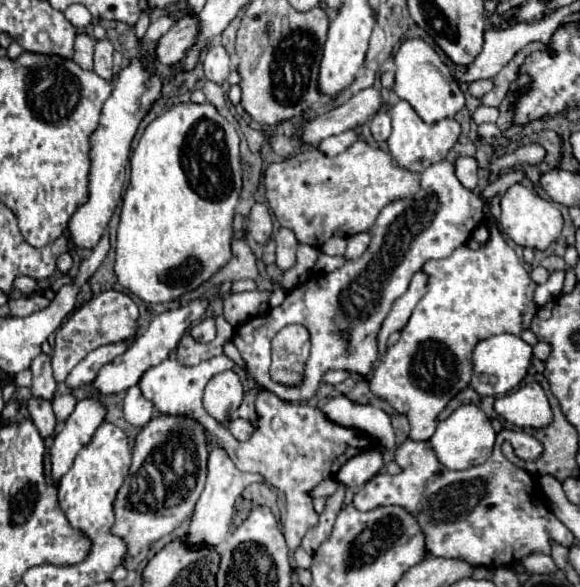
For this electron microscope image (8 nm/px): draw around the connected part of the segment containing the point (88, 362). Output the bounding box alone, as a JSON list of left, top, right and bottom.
[65,338,135,388]

